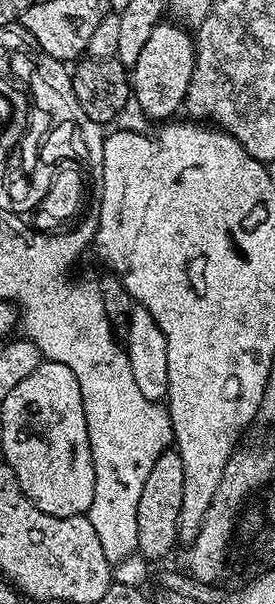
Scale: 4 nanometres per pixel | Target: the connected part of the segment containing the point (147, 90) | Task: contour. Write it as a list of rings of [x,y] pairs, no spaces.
[[[162,22],[151,30],[151,38],[139,53],[135,66],[131,69],[131,96],[153,120],[169,122],[178,111],[182,111],[185,95],[191,86],[195,70],[197,45],[188,27],[177,22]]]

